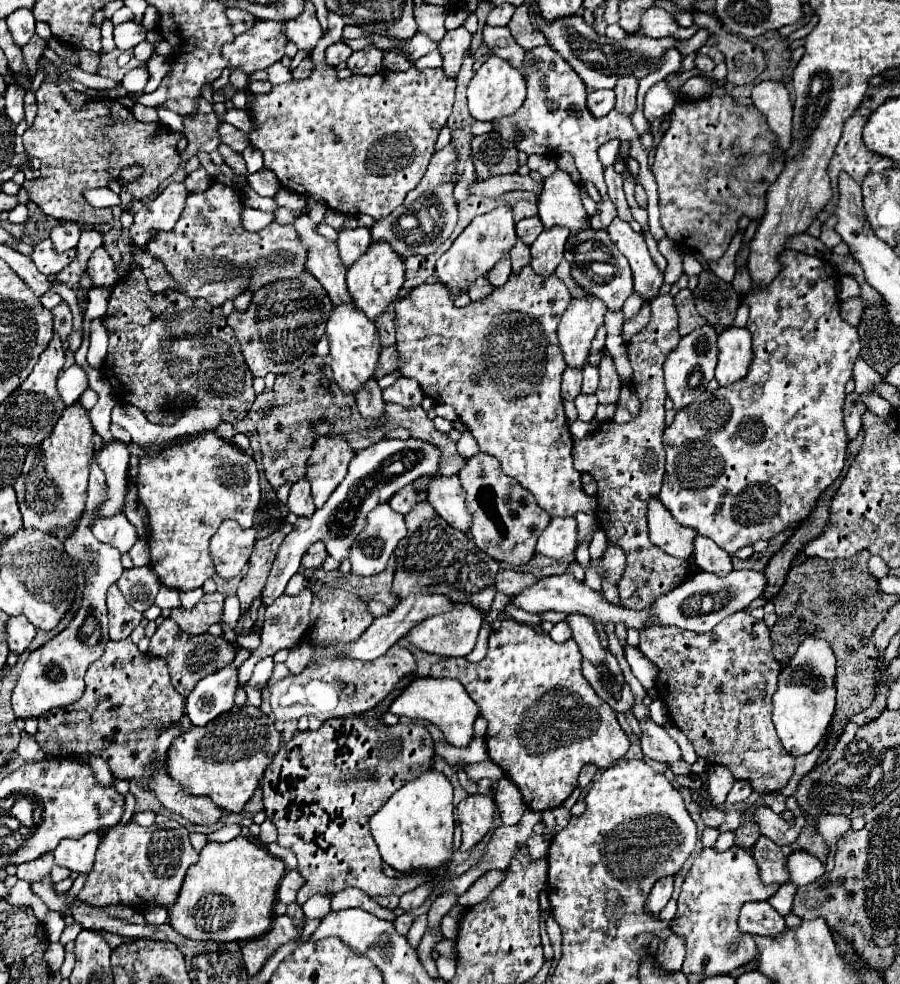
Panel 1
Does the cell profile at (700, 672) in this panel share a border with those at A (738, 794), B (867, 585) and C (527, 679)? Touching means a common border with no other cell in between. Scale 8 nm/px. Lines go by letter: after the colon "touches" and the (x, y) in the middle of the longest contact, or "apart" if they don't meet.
A: touches (748, 782)
B: touches (772, 647)
C: apart

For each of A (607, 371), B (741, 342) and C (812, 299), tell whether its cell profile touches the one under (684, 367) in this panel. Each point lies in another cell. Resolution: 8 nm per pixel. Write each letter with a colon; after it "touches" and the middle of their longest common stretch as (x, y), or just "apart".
A: apart
B: touches (716, 356)
C: touches (692, 402)

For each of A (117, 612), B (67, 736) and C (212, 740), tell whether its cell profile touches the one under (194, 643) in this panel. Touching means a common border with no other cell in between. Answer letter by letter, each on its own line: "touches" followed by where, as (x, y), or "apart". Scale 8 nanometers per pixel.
A: apart
B: touches (168, 671)
C: apart

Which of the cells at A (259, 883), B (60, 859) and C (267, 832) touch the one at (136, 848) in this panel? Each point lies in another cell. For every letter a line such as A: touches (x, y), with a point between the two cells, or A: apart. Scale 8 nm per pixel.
A: touches (182, 880)
B: touches (94, 855)
C: apart

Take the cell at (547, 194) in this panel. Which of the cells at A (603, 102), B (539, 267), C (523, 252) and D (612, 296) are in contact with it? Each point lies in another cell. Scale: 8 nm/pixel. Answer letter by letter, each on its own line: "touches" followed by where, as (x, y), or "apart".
A: apart
B: touches (560, 225)
C: apart
D: touches (580, 230)

